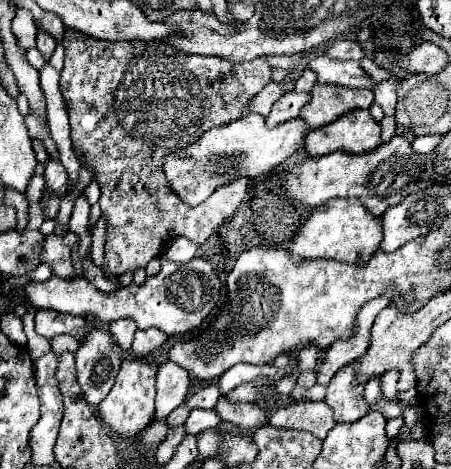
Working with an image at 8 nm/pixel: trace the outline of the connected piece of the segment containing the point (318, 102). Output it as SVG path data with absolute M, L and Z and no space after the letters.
M316 83L312 87L312 99L302 107L300 119L308 129L318 129L340 115L354 109L368 109L374 103L374 93L370 89L346 89L338 85Z

